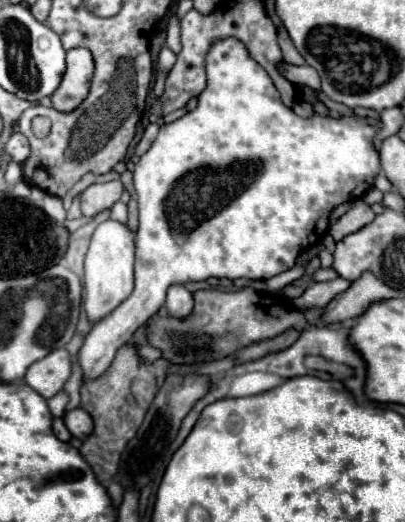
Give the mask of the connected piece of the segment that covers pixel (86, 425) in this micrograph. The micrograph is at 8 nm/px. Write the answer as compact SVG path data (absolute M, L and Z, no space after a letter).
M81 407L67 411L65 417L63 417L63 421L65 421L67 429L71 431L71 435L77 437L77 439L85 439L93 431L93 419Z

